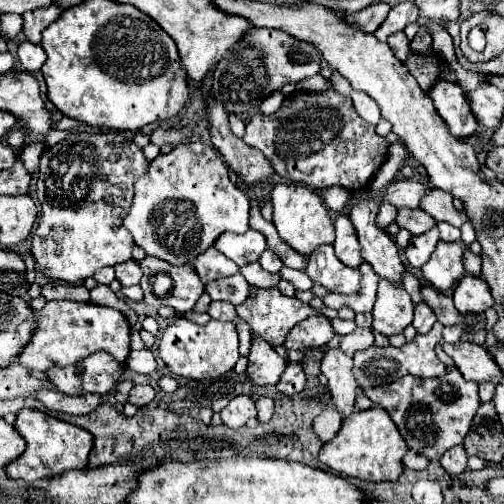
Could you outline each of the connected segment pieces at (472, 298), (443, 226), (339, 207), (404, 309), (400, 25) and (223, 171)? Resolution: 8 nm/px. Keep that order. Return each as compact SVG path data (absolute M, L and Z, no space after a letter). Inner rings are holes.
M463 276L453 290L455 308L459 312L485 312L493 306L493 296L487 282L481 276Z
M439 222L437 226L439 229L439 236L441 240L447 242L461 240L461 231L459 228L449 225L446 222Z
M329 186L329 188L321 188L321 198L323 198L323 204L331 210L331 212L345 212L349 202L351 202L351 192L341 188L341 186Z
M379 280L377 302L375 302L371 314L373 314L373 330L375 332L381 332L385 336L391 336L391 334L403 332L403 328L411 324L411 320L413 320L413 304L411 304L411 298L409 298L409 294L405 292L403 286L395 288L395 284L385 282L385 280Z
M401 2L401 4L397 4L397 6L389 12L387 20L375 30L375 36L377 36L381 42L385 42L389 34L393 34L393 32L397 32L397 30L403 30L409 22L415 22L415 20L417 20L417 14L419 14L419 12L417 12L417 6L415 6L413 2Z
M179 144L169 154L159 154L149 170L135 182L135 198L123 226L133 234L135 244L141 246L149 256L161 258L171 266L191 264L193 258L203 254L225 234L243 234L249 230L249 204L243 192L229 180L225 160L207 144Z

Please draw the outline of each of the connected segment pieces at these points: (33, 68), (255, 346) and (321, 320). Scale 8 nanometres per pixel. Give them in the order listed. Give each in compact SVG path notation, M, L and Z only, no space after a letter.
M27 40L19 46L19 62L23 64L25 70L29 72L37 72L41 70L43 62L45 62L45 52L41 46L35 46L35 44L29 44Z
M263 340L251 342L251 352L247 358L249 366L245 374L259 386L275 385L287 365L269 344L263 344Z
M323 315L310 316L295 325L287 336L287 350L309 350L313 346L323 346L333 338L331 322Z

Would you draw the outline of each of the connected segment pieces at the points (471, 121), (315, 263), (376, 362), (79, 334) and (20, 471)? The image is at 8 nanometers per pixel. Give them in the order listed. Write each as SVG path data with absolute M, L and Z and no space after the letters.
M437 80L435 86L429 90L429 96L453 136L467 138L475 134L479 122L473 116L467 94L459 88L459 84L449 80Z
M323 244L307 256L305 274L337 294L353 294L359 288L359 272L335 256L333 244Z
M435 322L431 332L417 334L411 342L403 344L401 348L393 348L393 346L379 348L379 346L373 344L367 350L359 350L353 356L353 360L355 360L353 374L355 374L355 380L357 380L359 388L371 388L371 386L387 384L387 382L397 380L403 374L413 374L413 376L419 376L419 378L439 378L439 376L443 376L447 372L447 366L435 354L435 346L441 342L441 330L443 330L443 324Z
M57 300L47 302L35 316L39 320L35 336L19 354L19 364L29 370L49 370L53 366L77 364L95 352L107 352L119 364L123 364L129 356L129 322L119 310L93 302Z
M29 408L19 410L15 428L27 442L27 448L17 460L7 464L5 470L9 478L23 478L29 484L35 484L41 478L55 478L67 470L83 470L87 466L87 454L93 446L93 436L87 430Z

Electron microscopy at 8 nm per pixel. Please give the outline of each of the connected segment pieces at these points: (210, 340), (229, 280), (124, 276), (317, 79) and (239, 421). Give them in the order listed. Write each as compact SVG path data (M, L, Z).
M175 318L175 322L163 332L159 356L175 376L185 376L191 380L223 376L239 360L237 328L229 320L209 320L205 326L199 326L187 318Z
M233 274L223 280L211 282L205 290L209 292L211 300L223 300L223 302L231 302L233 306L239 306L249 294L249 284L241 274Z
M127 260L127 262L121 262L121 264L115 264L115 274L117 274L117 280L123 284L123 286L133 286L133 284L139 284L143 272L141 272L141 264L137 260Z
M315 74L313 78L301 80L297 84L297 90L309 90L309 92L321 92L321 90L327 90L327 88L331 88L331 86L329 86L329 82L321 74Z
M237 396L221 410L223 424L227 424L229 428L241 428L249 418L255 418L255 416L257 416L255 400L249 396Z

